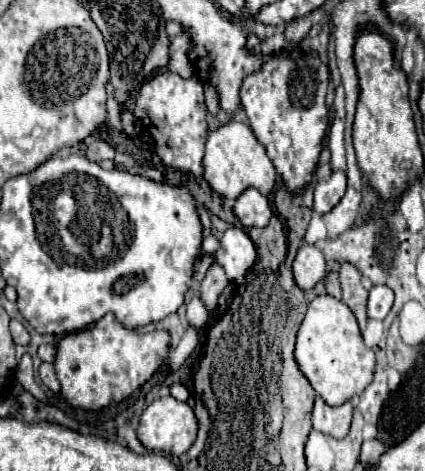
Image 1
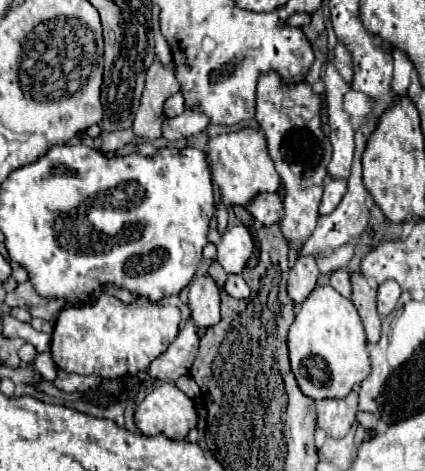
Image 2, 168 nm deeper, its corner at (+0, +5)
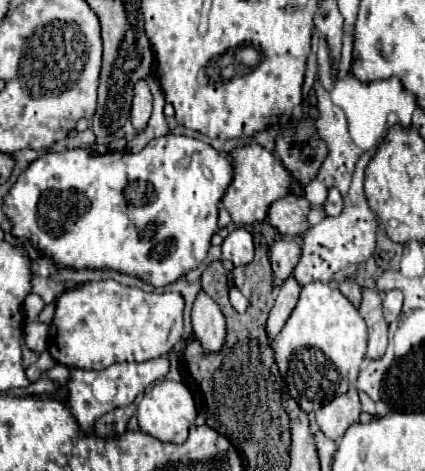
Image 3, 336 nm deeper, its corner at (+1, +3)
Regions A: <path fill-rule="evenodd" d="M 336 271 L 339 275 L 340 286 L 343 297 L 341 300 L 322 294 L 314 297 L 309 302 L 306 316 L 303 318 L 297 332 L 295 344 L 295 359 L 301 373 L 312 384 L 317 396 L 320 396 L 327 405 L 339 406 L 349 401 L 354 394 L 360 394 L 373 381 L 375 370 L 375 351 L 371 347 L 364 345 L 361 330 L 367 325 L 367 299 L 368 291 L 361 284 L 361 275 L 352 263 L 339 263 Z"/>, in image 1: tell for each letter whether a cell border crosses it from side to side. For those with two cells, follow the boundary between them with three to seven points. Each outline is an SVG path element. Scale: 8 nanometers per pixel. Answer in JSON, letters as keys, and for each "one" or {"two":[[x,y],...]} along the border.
{"A":{"two":[[341,299],[349,308],[361,329]]}}

